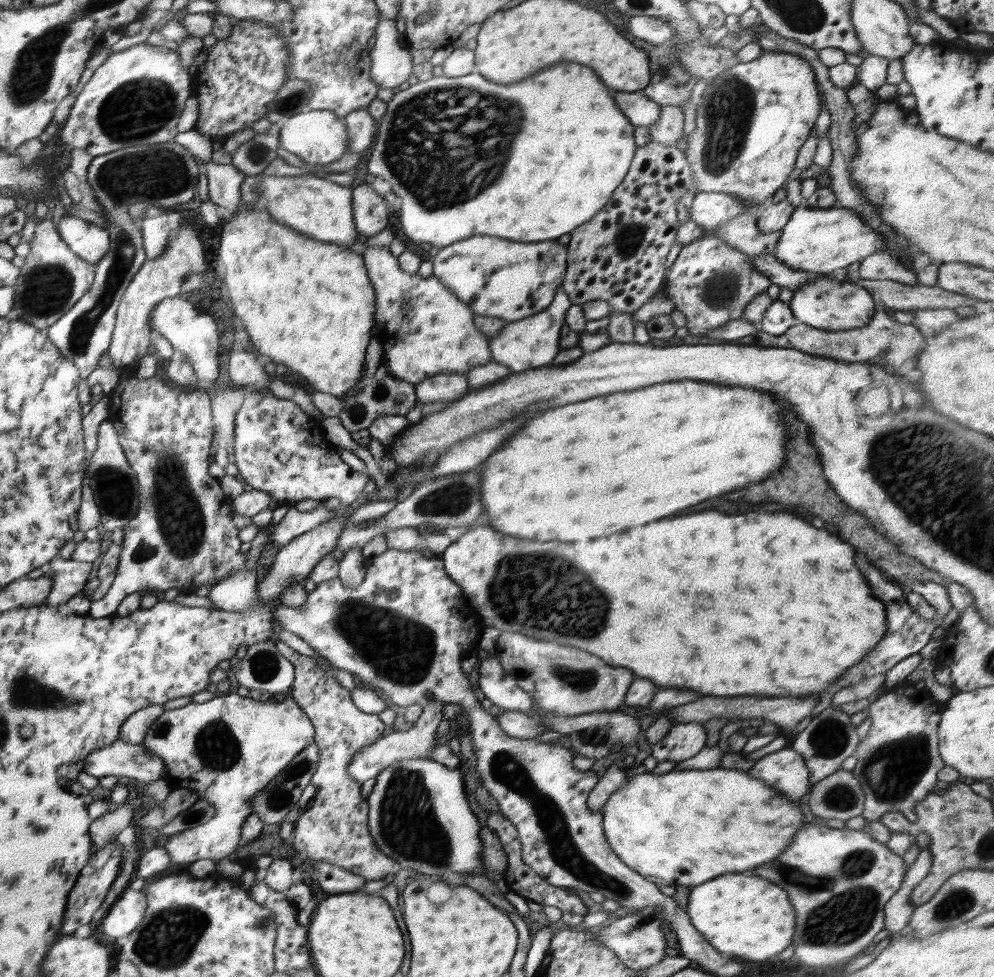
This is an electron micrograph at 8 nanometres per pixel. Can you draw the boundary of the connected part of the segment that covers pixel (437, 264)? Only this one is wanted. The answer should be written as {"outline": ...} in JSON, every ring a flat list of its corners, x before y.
{"outline":[[474,236,440,248,433,261,433,275,475,315,496,316,507,323,512,323,534,317,534,314,539,314,552,304,564,280,566,267,567,247,558,243,558,239,524,244,490,236]]}

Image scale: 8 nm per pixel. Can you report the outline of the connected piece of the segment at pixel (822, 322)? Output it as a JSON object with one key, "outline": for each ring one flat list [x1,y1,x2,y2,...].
{"outline":[[831,274,807,281,804,286,801,286,798,290,794,290,793,292,793,297,788,304,792,316,796,317,798,322,812,326,815,329,834,332,860,329,866,326,875,314,877,301,875,297,869,293,869,290,861,286,856,286,853,281,847,282,841,280,839,274]]}

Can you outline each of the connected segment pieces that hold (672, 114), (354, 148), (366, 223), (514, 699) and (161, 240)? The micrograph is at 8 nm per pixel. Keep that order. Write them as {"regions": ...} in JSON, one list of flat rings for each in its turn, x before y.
{"regions":[[[661,105,659,119,648,126,652,141,676,147,679,140,686,139,684,119,685,114,680,107]],[[367,107,353,110,345,116,345,121,347,133,349,134,349,144,347,144,349,150,347,150,347,152,363,152,373,144,375,135,377,134,377,122,370,116]],[[368,183,352,191,353,221,358,234,374,236,388,226,391,208]],[[496,652,490,653,487,659,483,659,479,668,480,678,478,684,484,692,485,698,502,709,525,711,531,708,533,695,518,687,513,676,506,674]],[[154,210,142,222,139,222,143,234,143,247,147,260,160,256,166,245,179,229,181,223,178,211]]]}

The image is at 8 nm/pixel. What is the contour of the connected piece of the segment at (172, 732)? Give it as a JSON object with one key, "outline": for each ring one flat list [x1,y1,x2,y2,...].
{"outline":[[226,693,219,694,215,696,212,700,208,702,203,702,202,704,188,703,184,707,178,709,165,711,150,725,150,728,147,728,146,736,142,744,148,749,151,750,154,754,158,755,165,764,166,770,168,772,168,777,166,779,171,784,172,787,176,789,186,789,189,791,194,791,199,797,199,800,206,800,214,809,216,809,216,814,213,818,206,822,206,824,201,825,200,827,191,828,190,830,185,830,184,832,179,832,178,834,173,834,170,836,170,840,166,842,164,848,168,850,168,855,171,858,171,862,174,862,176,867,187,866,197,860,202,859,212,859,216,862,220,861,224,857,232,858,234,852,240,847,240,838,241,838,241,828,246,821,246,818,252,813,252,799,256,797,259,793,262,792,268,783,272,782,286,766,288,763,299,753,304,750,309,744,314,743,315,728,311,723,311,720,304,714,304,711,294,702,294,699,289,698,286,700,277,701,277,700,268,700,265,702,254,700,251,697,244,697,238,695,238,693]]}

